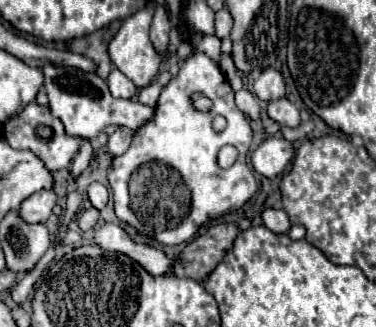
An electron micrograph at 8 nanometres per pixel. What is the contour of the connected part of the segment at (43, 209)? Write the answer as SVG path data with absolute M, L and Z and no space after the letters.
M41 189L21 203L19 215L23 215L23 219L27 219L27 223L43 223L51 215L51 209L55 207L55 203L57 203L55 191Z

